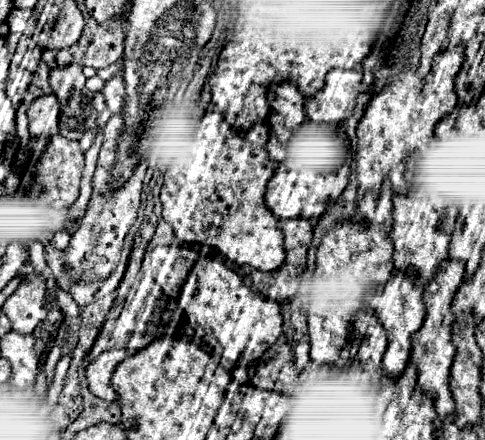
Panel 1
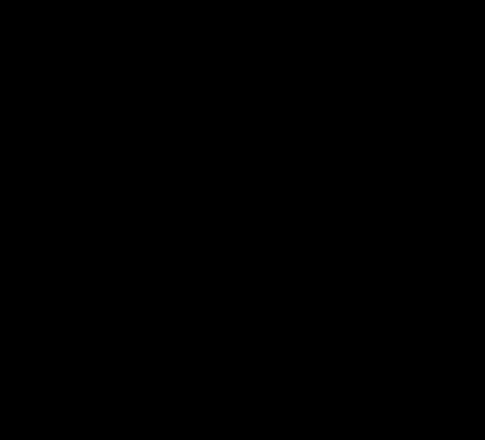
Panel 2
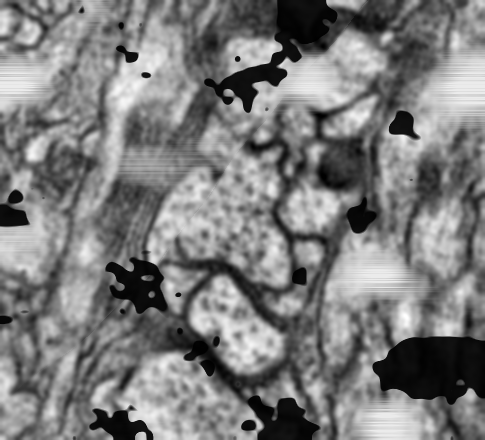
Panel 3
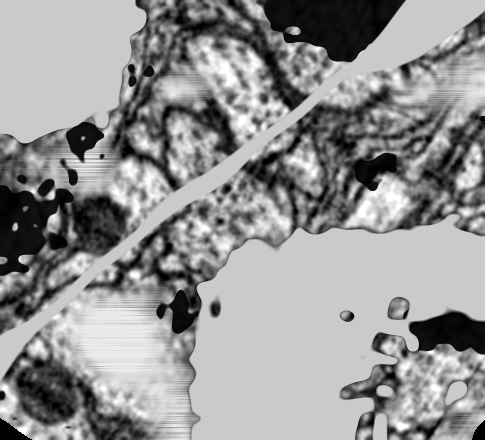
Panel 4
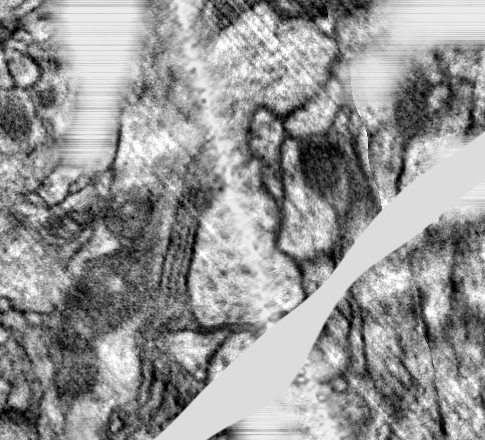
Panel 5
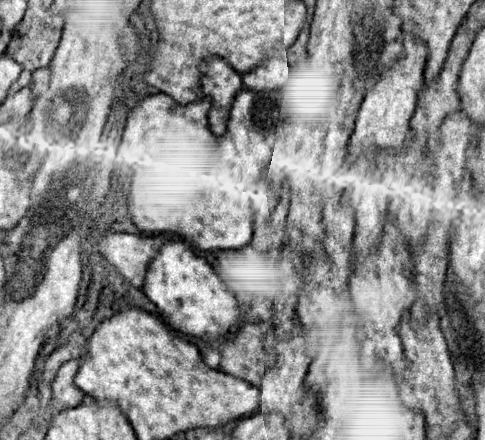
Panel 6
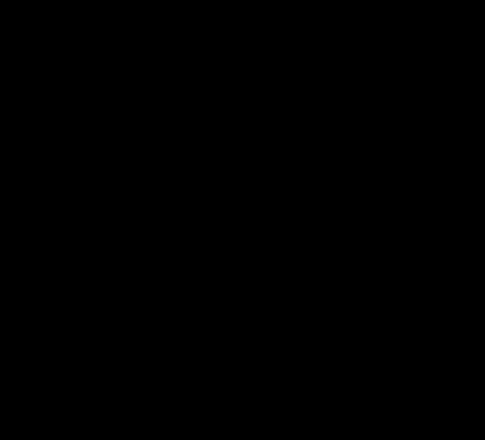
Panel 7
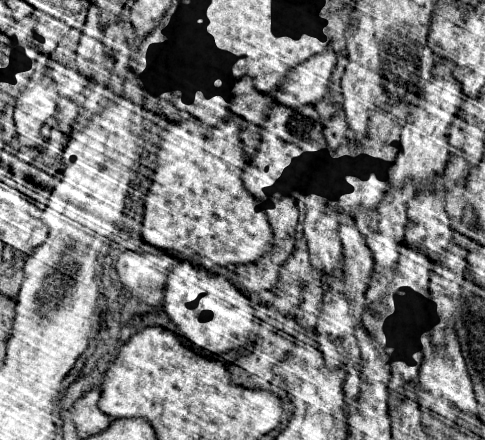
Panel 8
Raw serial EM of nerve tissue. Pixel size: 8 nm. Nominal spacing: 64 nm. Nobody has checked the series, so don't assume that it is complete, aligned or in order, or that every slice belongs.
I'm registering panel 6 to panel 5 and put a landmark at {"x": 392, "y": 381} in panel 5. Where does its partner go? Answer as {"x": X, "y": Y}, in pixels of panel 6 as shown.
{"x": 306, "y": 256}

